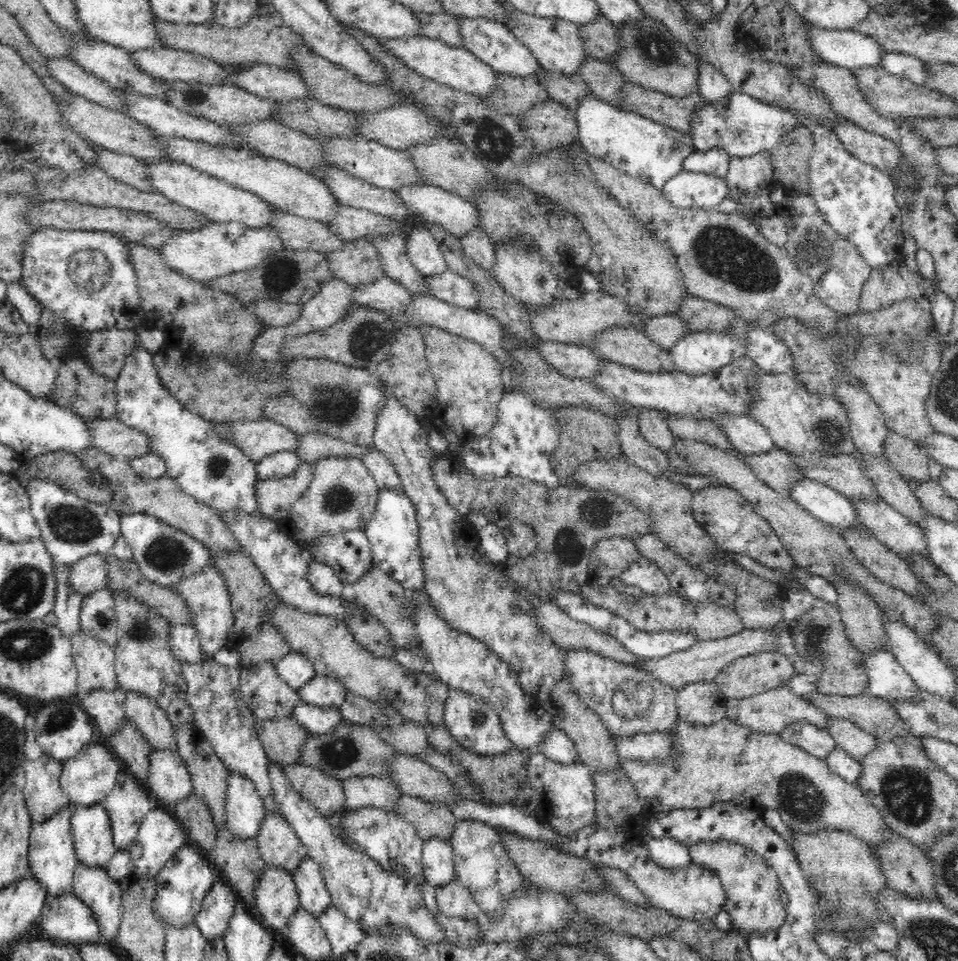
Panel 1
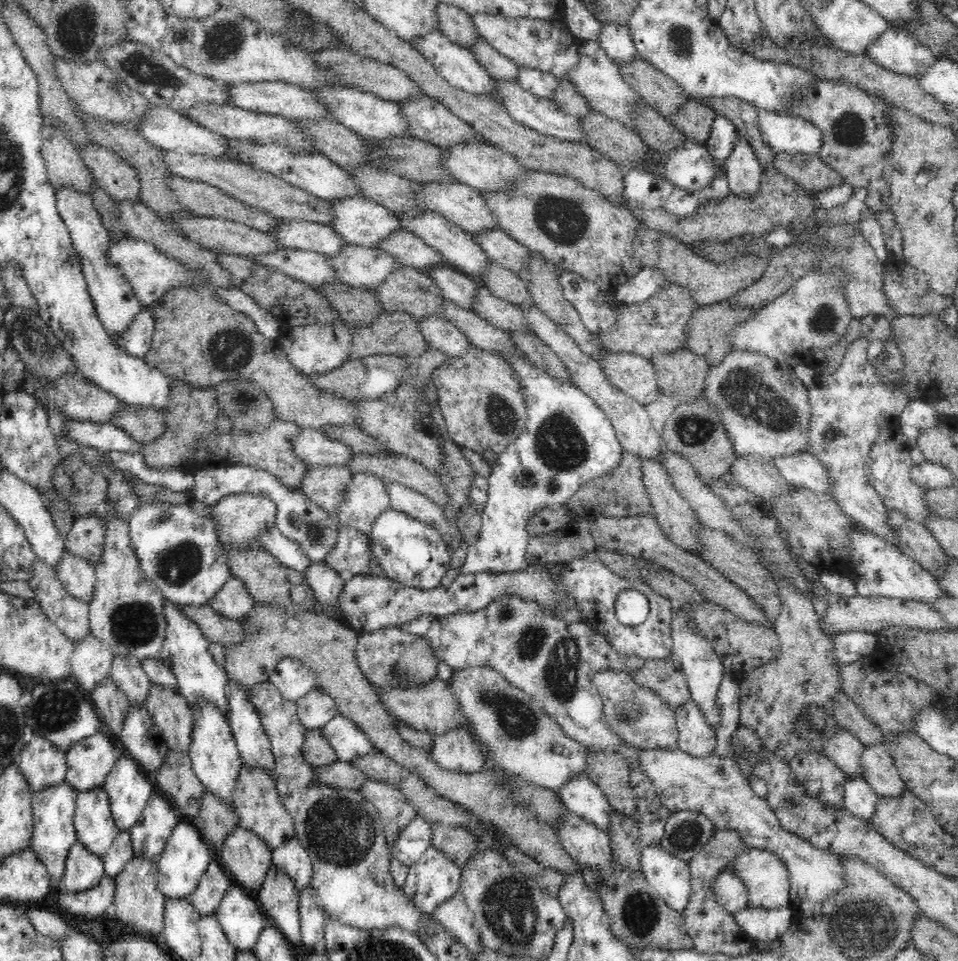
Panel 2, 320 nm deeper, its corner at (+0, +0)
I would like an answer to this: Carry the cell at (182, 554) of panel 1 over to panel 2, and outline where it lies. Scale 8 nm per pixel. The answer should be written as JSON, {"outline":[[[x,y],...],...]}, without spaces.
{"outline":[[[160,502],[142,503],[134,509],[129,518],[131,545],[140,561],[140,569],[144,576],[161,594],[176,606],[203,606],[210,603],[214,594],[232,578],[228,557],[217,532],[213,527],[213,519],[200,516],[192,506],[172,505]]]}

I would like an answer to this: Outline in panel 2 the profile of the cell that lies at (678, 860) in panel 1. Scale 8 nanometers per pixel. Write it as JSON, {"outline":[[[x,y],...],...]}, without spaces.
{"outline":[[[658,845],[643,847],[640,868],[651,889],[670,908],[683,914],[691,896],[689,864]]]}

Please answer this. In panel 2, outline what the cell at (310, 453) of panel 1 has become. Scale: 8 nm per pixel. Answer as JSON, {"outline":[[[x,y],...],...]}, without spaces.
{"outline":[[[354,454],[350,470],[355,473],[372,473],[381,478],[385,484],[398,482],[417,490],[433,500],[441,509],[446,508],[450,495],[446,485],[438,479],[438,475],[422,466],[419,462],[402,454]]]}

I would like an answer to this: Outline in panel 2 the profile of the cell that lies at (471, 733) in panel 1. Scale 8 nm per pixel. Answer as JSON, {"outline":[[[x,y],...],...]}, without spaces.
{"outline":[[[458,728],[446,734],[435,735],[433,739],[434,746],[429,754],[442,768],[460,774],[472,774],[484,769],[486,759],[482,747],[474,743],[473,734],[469,730]]]}

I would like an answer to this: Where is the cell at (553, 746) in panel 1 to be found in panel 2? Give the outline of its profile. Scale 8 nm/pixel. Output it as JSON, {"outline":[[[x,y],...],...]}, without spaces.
{"outline":[[[586,773],[570,778],[558,793],[567,810],[604,832],[610,830],[611,804]]]}

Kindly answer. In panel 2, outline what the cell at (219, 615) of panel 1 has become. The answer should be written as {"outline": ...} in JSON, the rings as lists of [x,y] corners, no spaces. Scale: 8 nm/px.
{"outline":[[[236,577],[230,578],[210,600],[213,610],[230,620],[244,620],[255,608],[255,600],[246,585]]]}

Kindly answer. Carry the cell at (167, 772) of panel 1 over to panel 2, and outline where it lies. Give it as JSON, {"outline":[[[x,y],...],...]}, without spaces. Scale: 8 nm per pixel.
{"outline":[[[146,705],[130,706],[123,718],[119,738],[126,749],[125,755],[136,761],[148,777],[153,778],[155,772],[165,764],[166,754],[168,754],[170,748],[163,739],[162,731],[155,725]]]}

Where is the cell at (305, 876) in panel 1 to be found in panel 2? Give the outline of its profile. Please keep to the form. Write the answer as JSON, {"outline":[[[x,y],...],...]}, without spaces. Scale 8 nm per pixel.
{"outline":[[[294,835],[282,846],[272,849],[273,863],[278,869],[289,874],[294,881],[296,889],[300,892],[311,885],[313,875],[312,859],[306,849]]]}

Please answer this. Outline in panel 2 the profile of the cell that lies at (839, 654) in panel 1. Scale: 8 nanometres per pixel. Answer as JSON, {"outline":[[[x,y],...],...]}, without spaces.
{"outline":[[[840,690],[834,697],[834,706],[830,711],[834,711],[837,724],[859,738],[865,748],[884,744],[885,739],[880,727],[861,713],[858,705],[844,693],[844,690]]]}

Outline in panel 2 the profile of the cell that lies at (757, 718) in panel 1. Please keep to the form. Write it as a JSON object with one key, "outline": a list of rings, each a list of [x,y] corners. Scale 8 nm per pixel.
{"outline":[[[836,728],[836,734],[826,741],[824,753],[843,770],[849,778],[862,775],[860,767],[865,747],[859,738],[844,728]]]}

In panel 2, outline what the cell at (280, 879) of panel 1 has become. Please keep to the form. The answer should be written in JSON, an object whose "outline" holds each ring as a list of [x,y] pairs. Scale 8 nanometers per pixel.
{"outline":[[[240,825],[226,835],[218,857],[220,865],[226,872],[230,872],[234,882],[254,895],[262,888],[264,877],[273,863],[272,849],[258,835]]]}

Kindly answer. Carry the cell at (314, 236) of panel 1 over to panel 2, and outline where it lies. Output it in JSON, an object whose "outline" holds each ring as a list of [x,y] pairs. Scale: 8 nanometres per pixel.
{"outline":[[[345,243],[342,250],[328,256],[338,281],[354,288],[376,290],[390,274],[401,268],[394,256],[384,249]]]}

